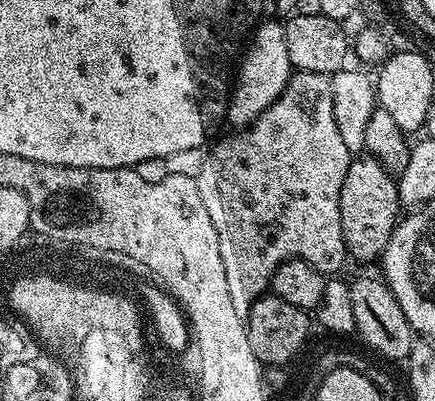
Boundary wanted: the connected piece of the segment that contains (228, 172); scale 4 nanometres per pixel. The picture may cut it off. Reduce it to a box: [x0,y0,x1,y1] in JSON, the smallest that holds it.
[194,70,353,316]

